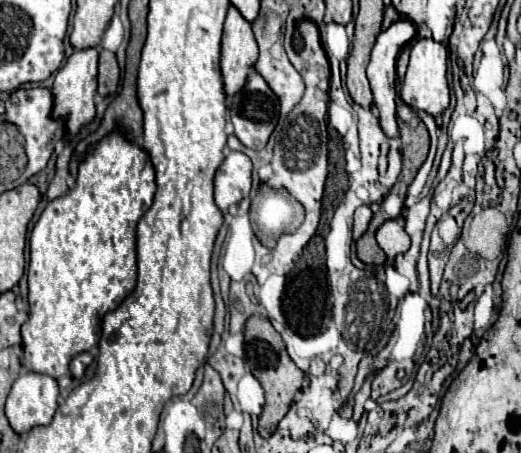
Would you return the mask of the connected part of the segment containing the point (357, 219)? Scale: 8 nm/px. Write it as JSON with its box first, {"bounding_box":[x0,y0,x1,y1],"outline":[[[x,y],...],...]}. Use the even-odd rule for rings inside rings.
{"bounding_box":[354,206,372,240],"outline":[[[360,206],[356,210],[356,214],[354,214],[354,240],[358,240],[366,232],[370,218],[372,218],[370,206]]]}

